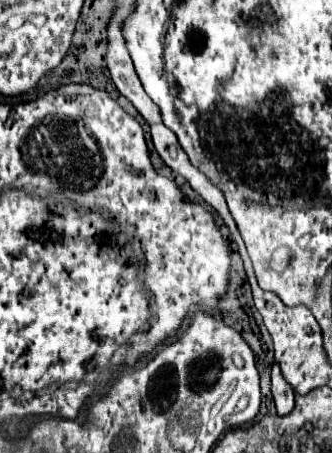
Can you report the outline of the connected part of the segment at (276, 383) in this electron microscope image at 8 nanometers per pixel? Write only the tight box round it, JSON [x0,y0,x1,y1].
[271,363,295,415]

